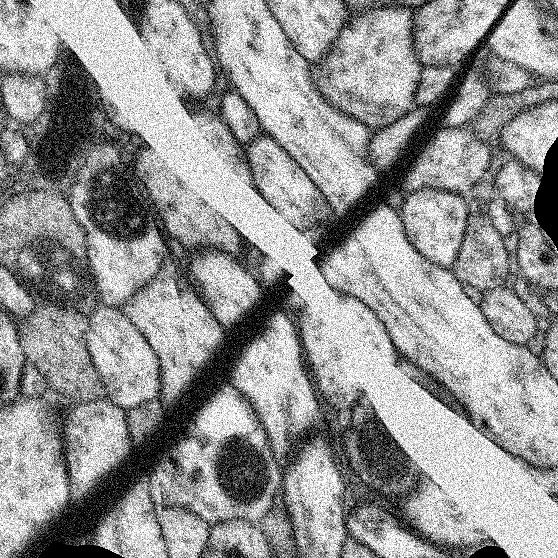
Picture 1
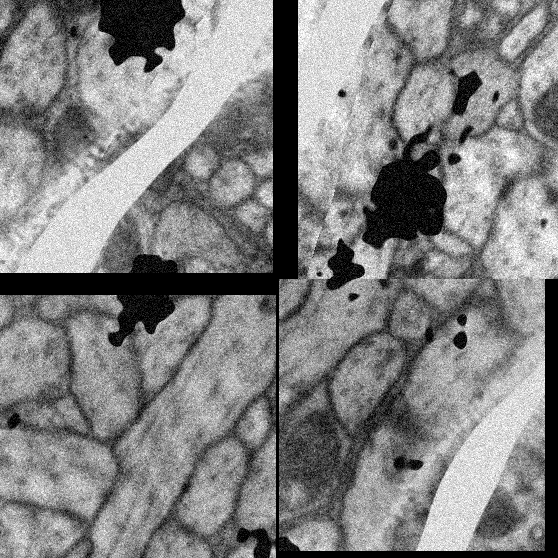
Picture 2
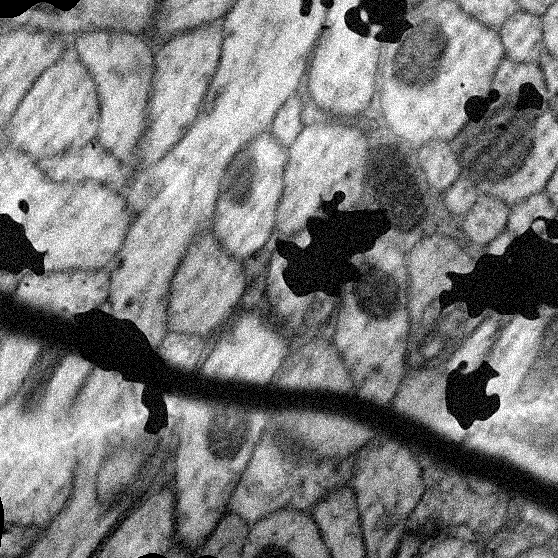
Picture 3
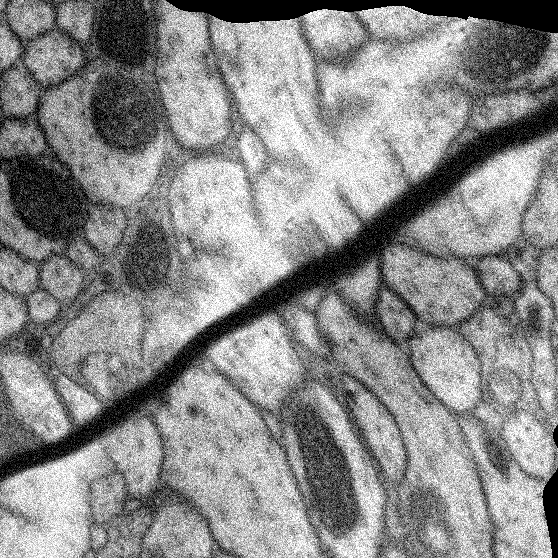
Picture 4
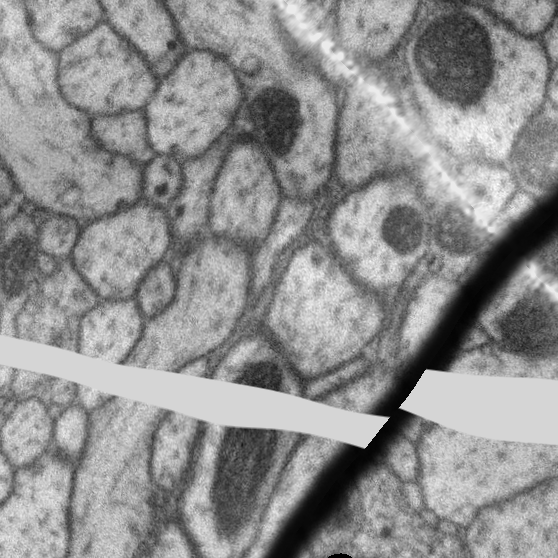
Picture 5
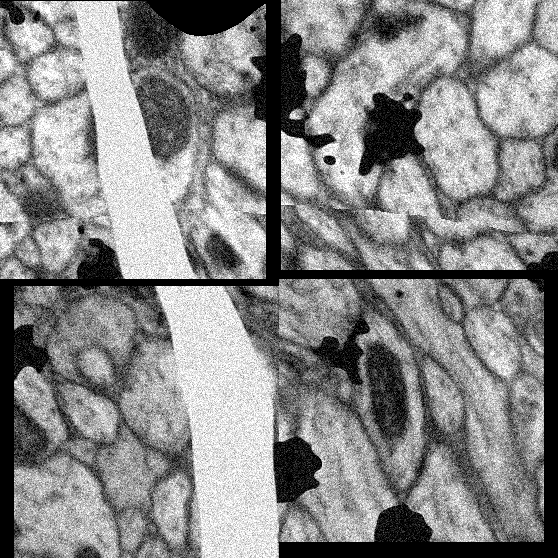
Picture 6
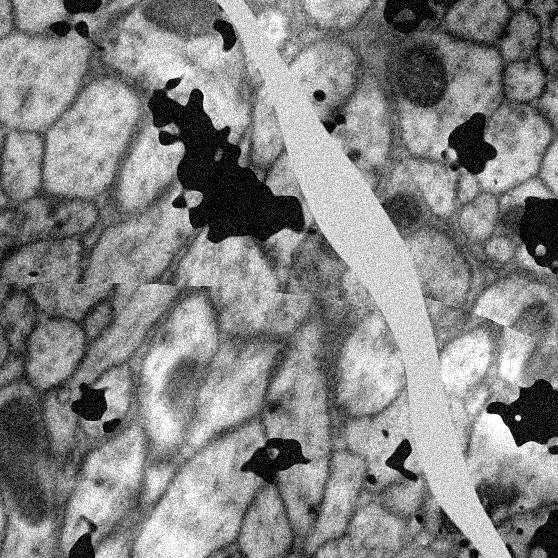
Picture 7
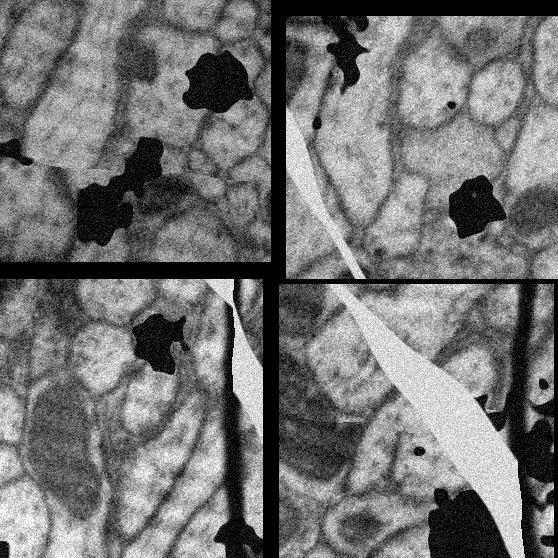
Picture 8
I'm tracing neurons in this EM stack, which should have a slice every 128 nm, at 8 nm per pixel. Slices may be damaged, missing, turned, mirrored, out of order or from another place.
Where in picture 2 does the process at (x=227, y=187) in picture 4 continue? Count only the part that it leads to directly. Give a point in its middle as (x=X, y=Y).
(x=0, y=167)

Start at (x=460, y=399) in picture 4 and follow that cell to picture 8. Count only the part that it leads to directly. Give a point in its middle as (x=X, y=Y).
(x=100, y=354)

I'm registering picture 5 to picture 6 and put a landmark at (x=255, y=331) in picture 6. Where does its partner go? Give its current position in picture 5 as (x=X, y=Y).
(x=419, y=303)

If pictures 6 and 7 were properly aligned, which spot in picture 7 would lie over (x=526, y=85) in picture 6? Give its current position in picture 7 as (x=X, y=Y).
(x=20, y=81)

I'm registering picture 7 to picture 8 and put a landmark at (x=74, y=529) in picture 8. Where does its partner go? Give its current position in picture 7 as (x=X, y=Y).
(x=24, y=531)

